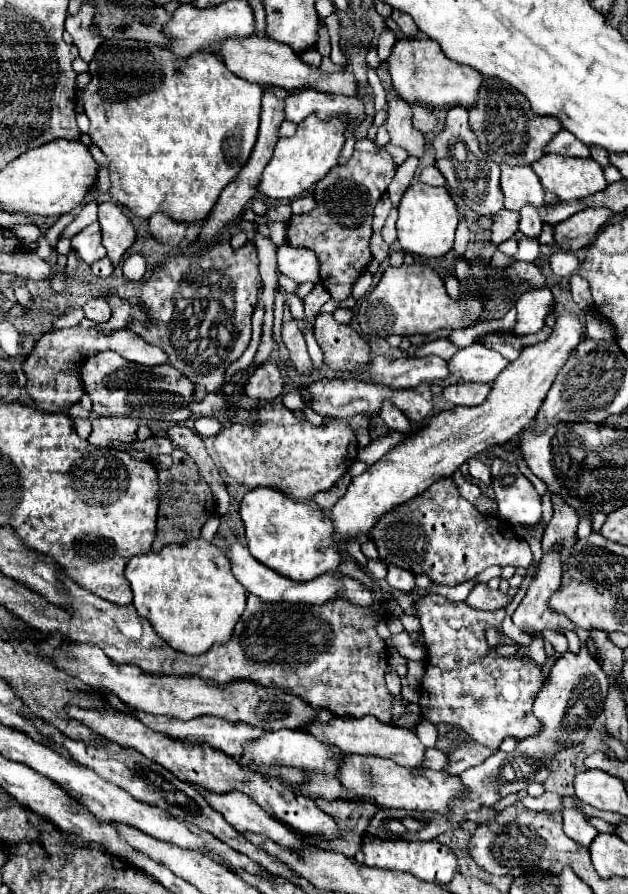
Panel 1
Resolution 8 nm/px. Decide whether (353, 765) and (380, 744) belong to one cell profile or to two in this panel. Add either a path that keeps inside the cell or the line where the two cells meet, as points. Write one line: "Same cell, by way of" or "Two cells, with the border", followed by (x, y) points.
Two cells, with the border (343, 755), (379, 756), (380, 758), (389, 758), (391, 761), (397, 762), (400, 766), (405, 766), (406, 768), (421, 769), (422, 767)

